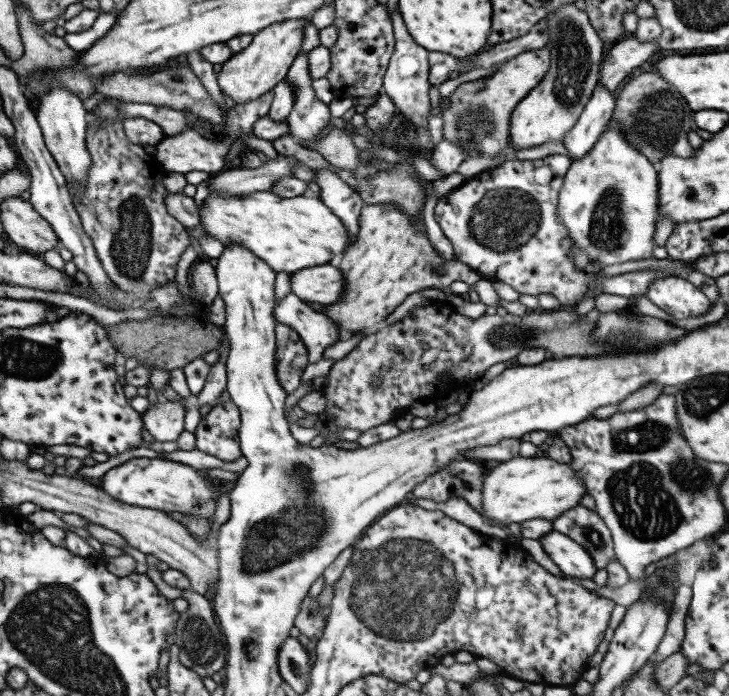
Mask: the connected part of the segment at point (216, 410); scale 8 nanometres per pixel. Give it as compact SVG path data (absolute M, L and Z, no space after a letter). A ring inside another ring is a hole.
M231 399L212 407L206 416L200 420L194 431L194 436L196 437L196 448L210 456L223 460L224 464L238 460L243 456L238 438L240 424L240 411L238 411L236 403L232 402Z

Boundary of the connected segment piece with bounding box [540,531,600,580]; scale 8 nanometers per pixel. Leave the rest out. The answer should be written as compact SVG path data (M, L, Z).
M553 531L545 535L540 542L554 564L566 577L593 580L596 573L600 573L592 555L580 546L580 543L576 543L568 536Z

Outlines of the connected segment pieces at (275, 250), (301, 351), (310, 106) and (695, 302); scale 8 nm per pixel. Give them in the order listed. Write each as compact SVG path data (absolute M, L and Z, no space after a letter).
M212 191L200 208L200 231L214 236L224 246L242 244L249 252L278 272L296 273L300 269L330 263L337 254L343 253L350 244L350 236L342 220L324 202L312 193L302 194L294 198L282 198L270 191L256 191L248 195L228 195L220 191Z
M277 323L276 337L276 377L287 393L298 386L306 366L310 363L309 352L296 330L290 325Z
M300 52L288 69L286 80L294 88L294 105L285 120L288 132L296 139L318 142L322 130L331 123L329 104L320 101L312 87L308 56Z
M676 276L654 280L646 296L676 320L698 318L706 314L713 303L688 279Z

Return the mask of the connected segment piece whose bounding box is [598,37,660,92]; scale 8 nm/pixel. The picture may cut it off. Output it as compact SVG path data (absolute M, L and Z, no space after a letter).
M635 37L617 41L606 54L601 64L599 82L606 85L608 91L618 90L620 83L632 70L642 67L660 48L657 40L641 42Z

